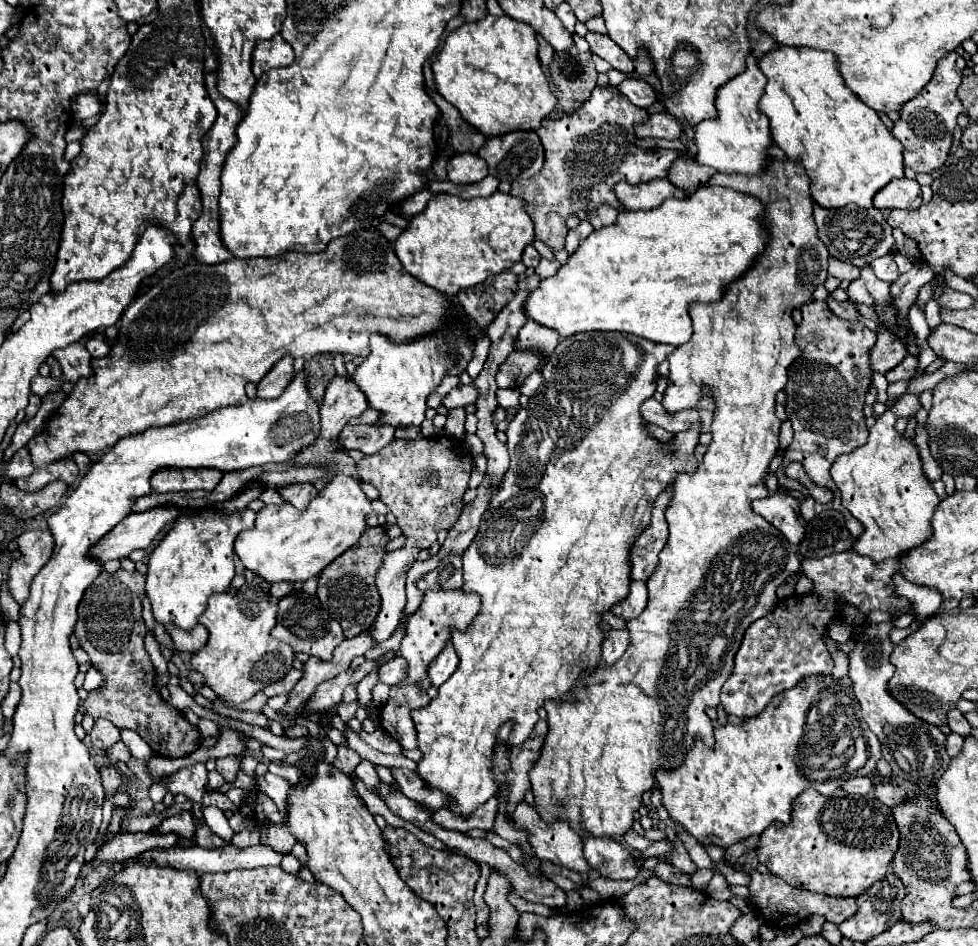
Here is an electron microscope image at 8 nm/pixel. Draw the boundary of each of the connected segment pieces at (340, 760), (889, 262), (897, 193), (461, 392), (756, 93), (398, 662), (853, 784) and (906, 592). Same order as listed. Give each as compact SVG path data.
M338 745L338 755L336 755L336 761L334 761L336 769L350 775L352 765L358 765L358 763L360 763L360 755L354 749L350 749L348 745Z
M892 249L892 253L872 261L872 269L874 269L878 279L888 281L888 283L894 283L898 279L898 267L894 263L894 255L896 255L896 249Z
M896 179L890 181L880 193L874 197L874 207L876 209L918 209L922 203L920 197L920 185L916 179Z
M458 385L442 399L442 403L444 403L444 407L466 407L466 405L474 403L476 397L478 397L478 393L476 393L474 385Z
M756 57L746 59L746 71L736 79L726 81L722 89L716 91L716 119L700 121L694 127L696 161L700 165L712 167L718 173L740 173L740 175L760 175L770 165L768 149L772 147L768 117L758 111L758 99L766 85L766 77L756 67Z
M396 655L392 661L388 661L386 665L380 667L378 681L382 681L382 683L386 683L386 685L392 687L392 685L400 683L406 677L406 673L408 673L408 667L406 667L404 657L402 655Z
M852 777L844 783L844 789L848 793L860 793L860 795L868 795L874 789L874 783L870 777Z
M896 575L894 581L896 581L896 593L898 593L900 597L910 599L910 603L912 603L910 613L912 613L916 619L922 621L926 615L932 615L932 613L938 611L942 599L940 599L940 593L938 593L936 589L910 583L910 581L906 581L902 575Z

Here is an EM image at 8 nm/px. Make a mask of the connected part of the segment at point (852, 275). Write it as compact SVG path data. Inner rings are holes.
M830 257L828 271L830 271L832 277L836 277L836 279L840 279L840 281L856 281L856 277L860 277L860 267L842 263L842 261L834 259L834 257Z

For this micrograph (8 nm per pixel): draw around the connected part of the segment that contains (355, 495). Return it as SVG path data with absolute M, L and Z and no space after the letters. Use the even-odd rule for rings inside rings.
M340 475L334 477L312 501L306 509L296 509L294 505L282 503L282 505L266 505L258 517L256 517L256 525L254 529L242 531L236 537L234 549L238 553L238 557L242 559L244 567L258 573L262 579L276 583L276 581L306 581L310 577L316 577L328 563L332 563L336 557L340 557L344 551L348 551L352 545L356 545L356 541L360 539L360 535L366 529L366 515L370 515L372 503L370 499L364 495L362 491L362 481L356 477L348 477L348 475Z

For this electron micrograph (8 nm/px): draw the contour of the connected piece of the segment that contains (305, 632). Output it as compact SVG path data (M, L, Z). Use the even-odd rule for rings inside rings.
M300 591L298 597L284 597L278 603L278 623L276 623L276 627L272 629L270 635L276 637L278 641L292 645L292 649L296 653L304 651L304 653L314 655L322 661L330 661L334 647L344 641L344 635L342 635L338 621L334 621L328 615L328 611L320 605L316 595L308 595L304 591Z

